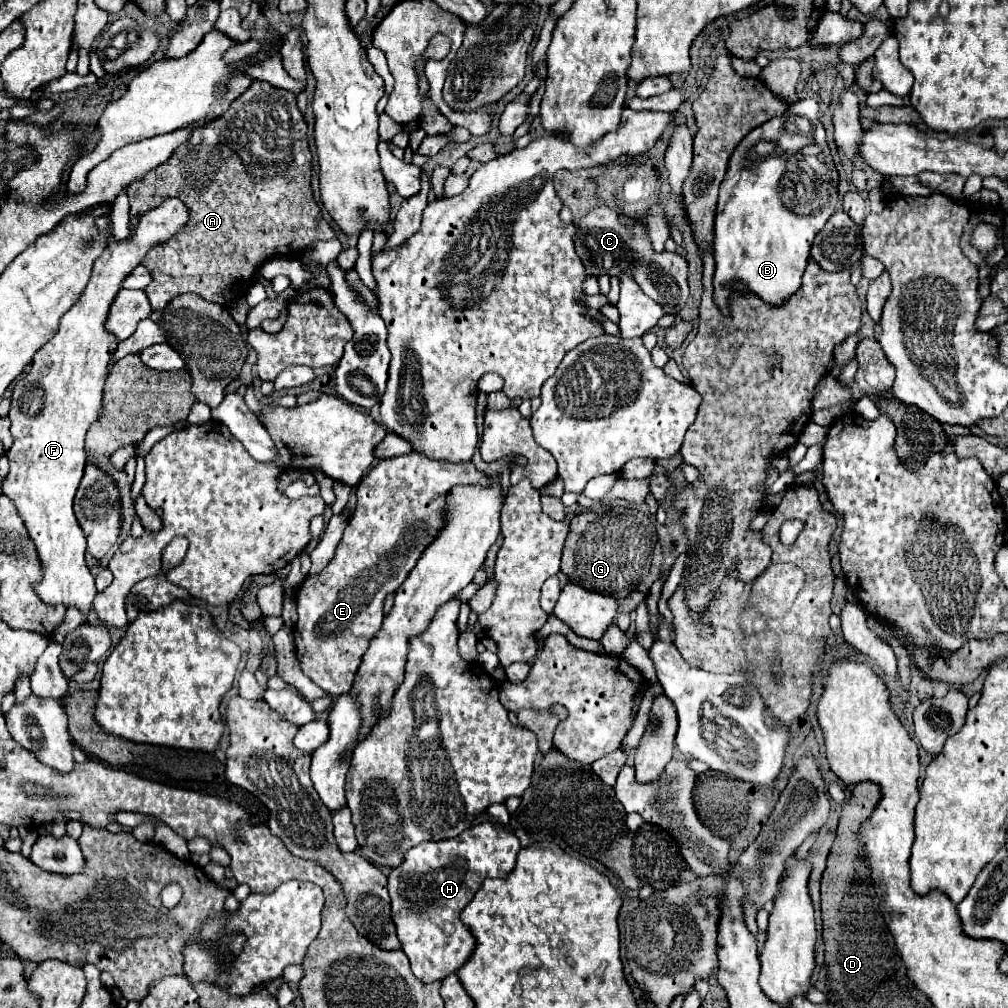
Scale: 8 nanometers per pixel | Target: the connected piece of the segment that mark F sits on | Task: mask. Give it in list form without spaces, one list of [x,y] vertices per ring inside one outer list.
[[[167,197],[159,207],[139,215],[139,223],[129,223],[127,239],[115,239],[111,215],[95,217],[99,231],[107,235],[103,255],[93,263],[91,279],[77,303],[61,317],[61,325],[33,357],[27,373],[15,379],[11,389],[11,435],[13,447],[7,451],[11,469],[3,481],[3,493],[15,503],[17,513],[33,541],[39,563],[41,581],[33,583],[33,591],[47,605],[65,605],[79,609],[85,617],[97,593],[95,579],[85,565],[85,535],[73,515],[73,497],[87,463],[85,435],[101,417],[105,379],[109,375],[111,355],[117,349],[117,335],[107,331],[105,323],[111,305],[127,275],[141,263],[149,249],[175,237],[189,221],[187,205],[177,197]]]

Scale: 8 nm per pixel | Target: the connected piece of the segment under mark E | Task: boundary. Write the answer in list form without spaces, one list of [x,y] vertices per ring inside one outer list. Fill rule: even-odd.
[[[407,453],[401,457],[379,461],[357,485],[357,507],[345,527],[333,559],[319,573],[317,581],[307,579],[297,591],[299,621],[295,625],[295,657],[299,661],[299,669],[315,685],[329,691],[333,697],[341,695],[353,685],[355,673],[361,665],[361,657],[367,651],[369,641],[381,629],[385,595],[395,593],[403,585],[409,571],[421,557],[421,551],[441,529],[441,507],[445,507],[445,493],[459,483],[487,485],[491,481],[481,471],[477,471],[473,463],[433,461],[425,455]]]

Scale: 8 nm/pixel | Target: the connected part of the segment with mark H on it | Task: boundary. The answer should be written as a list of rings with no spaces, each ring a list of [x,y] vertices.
[[[485,821],[469,827],[455,839],[423,841],[411,847],[401,865],[393,867],[387,877],[391,897],[391,919],[409,957],[413,975],[423,983],[433,983],[455,973],[471,955],[475,939],[461,923],[459,915],[473,899],[483,879],[505,877],[513,867],[521,845],[513,831],[503,825]]]

